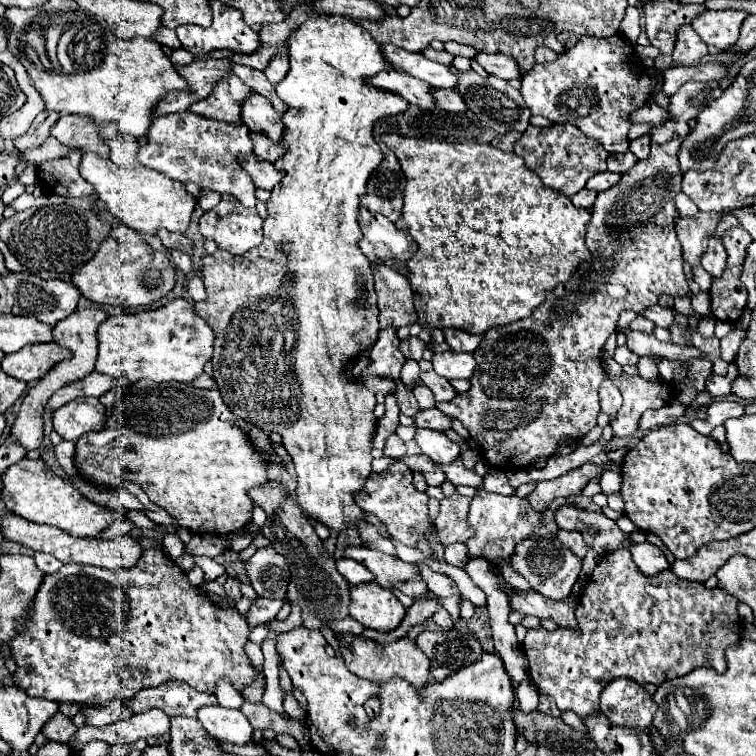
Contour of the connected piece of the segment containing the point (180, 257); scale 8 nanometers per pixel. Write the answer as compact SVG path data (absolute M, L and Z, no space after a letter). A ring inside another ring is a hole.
M171 250L171 260L181 268L181 272L185 276L193 274L193 260L191 260L191 256L187 256L183 252L177 252L177 250Z

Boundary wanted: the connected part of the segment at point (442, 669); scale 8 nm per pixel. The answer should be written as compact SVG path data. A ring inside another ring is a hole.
M457 630L441 632L421 632L417 636L417 646L431 660L431 674L437 682L445 680L449 674L463 666L469 666L481 658L481 644L469 634L459 634Z

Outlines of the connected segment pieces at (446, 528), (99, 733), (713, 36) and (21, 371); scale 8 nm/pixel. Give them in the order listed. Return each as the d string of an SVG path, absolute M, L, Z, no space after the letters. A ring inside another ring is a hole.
M453 494L451 498L441 500L441 512L435 518L435 526L443 546L449 546L453 542L465 542L471 536L471 528L467 526L469 502L471 500L461 494Z
M145 710L141 714L133 714L125 720L107 724L107 726L81 726L77 736L69 742L73 752L79 752L83 744L91 740L103 740L111 746L115 744L133 744L141 736L163 736L169 730L169 716L163 710Z
M705 10L693 18L691 28L699 34L699 38L717 50L727 50L739 38L739 28L747 12L743 10Z
M55 342L51 344L35 344L35 346L25 346L23 350L15 354L7 354L1 362L3 370L23 382L37 382L41 380L53 366L59 362L71 358L73 352L57 346Z

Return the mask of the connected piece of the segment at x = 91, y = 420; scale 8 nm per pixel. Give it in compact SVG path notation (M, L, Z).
M91 396L71 400L55 410L53 428L63 440L77 442L83 434L105 428L105 406Z

